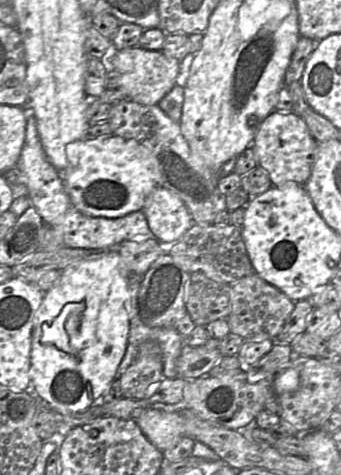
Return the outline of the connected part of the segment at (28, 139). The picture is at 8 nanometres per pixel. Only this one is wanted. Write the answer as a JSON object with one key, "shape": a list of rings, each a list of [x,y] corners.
{"shape":[[[28,103],[24,105],[24,111],[27,118],[25,142],[16,166],[25,177],[27,196],[32,206],[44,223],[61,233],[67,247],[110,250],[124,240],[156,238],[143,210],[131,212],[120,218],[93,217],[77,210],[64,187],[61,172],[50,163],[44,152],[34,111]]]}

